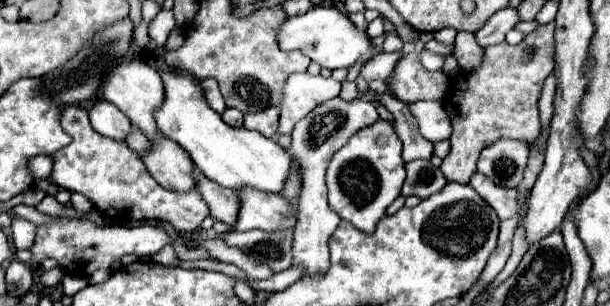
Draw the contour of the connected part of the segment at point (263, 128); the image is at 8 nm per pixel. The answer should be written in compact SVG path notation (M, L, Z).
M270 106L266 110L260 110L260 112L254 112L254 114L246 114L244 116L244 126L248 130L258 130L266 138L274 138L276 130L278 130L278 116L280 116L280 108L278 106Z

